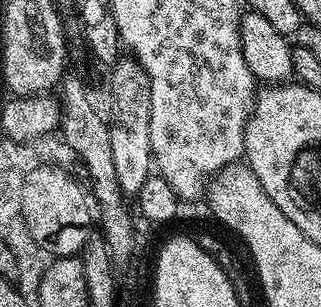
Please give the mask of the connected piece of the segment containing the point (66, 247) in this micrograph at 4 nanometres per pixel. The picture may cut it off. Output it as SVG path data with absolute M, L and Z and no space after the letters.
M41 165L30 173L26 172L23 177L21 206L27 231L31 231L31 239L35 239L39 247L43 247L53 257L72 257L80 254L85 242L83 230L89 221L91 201L86 190L81 190L80 183L71 174L64 173L53 165Z

